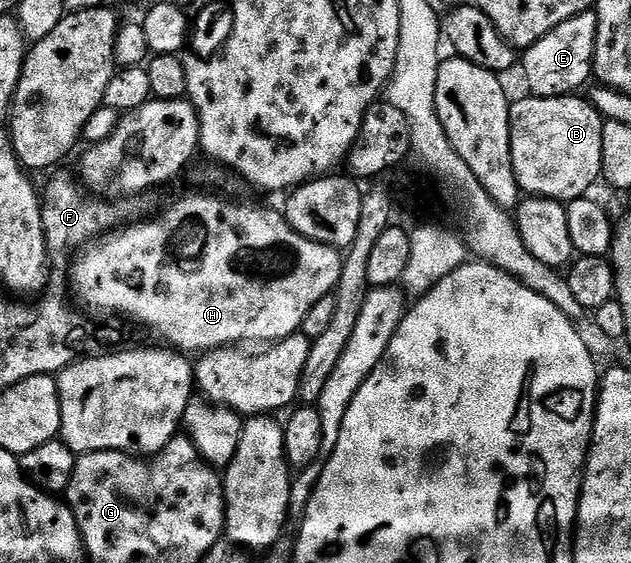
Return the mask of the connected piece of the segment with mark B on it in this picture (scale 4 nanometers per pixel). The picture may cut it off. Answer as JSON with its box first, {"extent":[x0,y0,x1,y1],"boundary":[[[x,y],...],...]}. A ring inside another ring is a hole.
{"extent":[510,94,604,202],"boundary":[[[578,94],[565,96],[527,95],[527,100],[515,99],[510,106],[510,137],[512,138],[512,166],[523,193],[547,196],[569,202],[585,196],[602,175],[602,130],[604,117],[589,99]]]}

